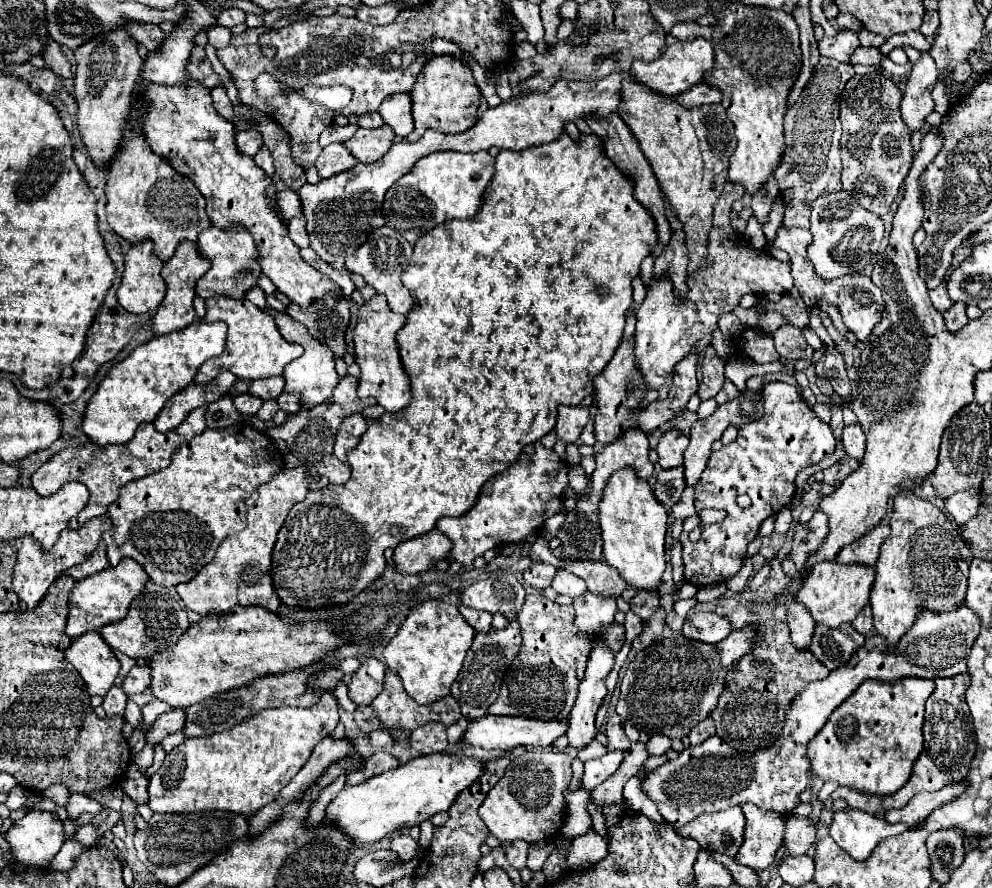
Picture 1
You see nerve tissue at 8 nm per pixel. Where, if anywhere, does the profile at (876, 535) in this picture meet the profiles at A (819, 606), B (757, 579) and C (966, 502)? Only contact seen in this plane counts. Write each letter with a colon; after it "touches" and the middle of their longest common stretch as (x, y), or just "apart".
A: touches (854, 565)
B: apart
C: apart

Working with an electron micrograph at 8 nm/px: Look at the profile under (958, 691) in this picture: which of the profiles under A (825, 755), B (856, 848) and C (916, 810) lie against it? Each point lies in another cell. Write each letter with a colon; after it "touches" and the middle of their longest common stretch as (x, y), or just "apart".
A: touches (915, 759)
B: touches (862, 810)
C: touches (922, 792)

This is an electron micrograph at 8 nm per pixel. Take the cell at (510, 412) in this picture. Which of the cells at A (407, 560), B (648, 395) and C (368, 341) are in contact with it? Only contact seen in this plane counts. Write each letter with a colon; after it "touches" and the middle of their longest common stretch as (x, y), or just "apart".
A: touches (414, 536)
B: touches (604, 366)
C: touches (403, 370)

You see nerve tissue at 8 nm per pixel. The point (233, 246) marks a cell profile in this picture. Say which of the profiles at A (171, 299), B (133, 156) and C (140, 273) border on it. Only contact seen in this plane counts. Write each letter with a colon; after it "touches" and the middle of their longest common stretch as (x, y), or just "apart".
A: touches (207, 271)
B: touches (201, 232)
C: apart

